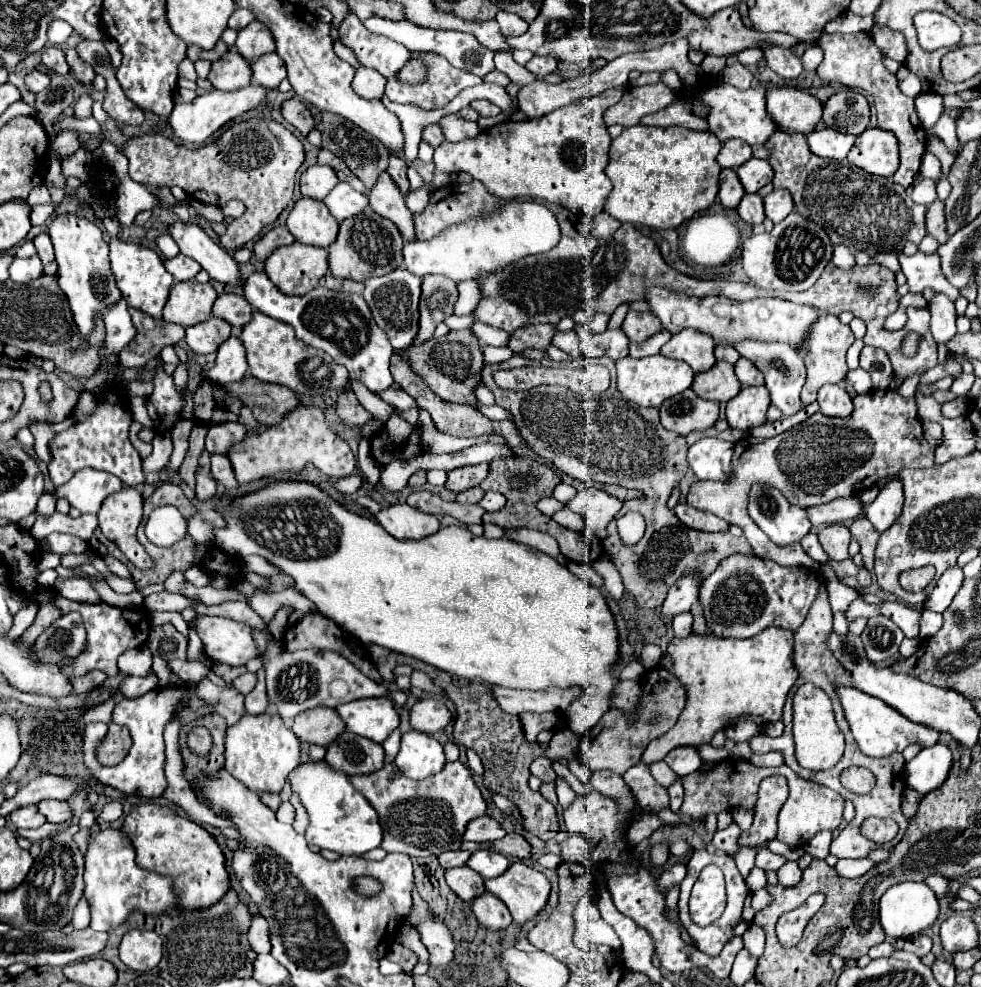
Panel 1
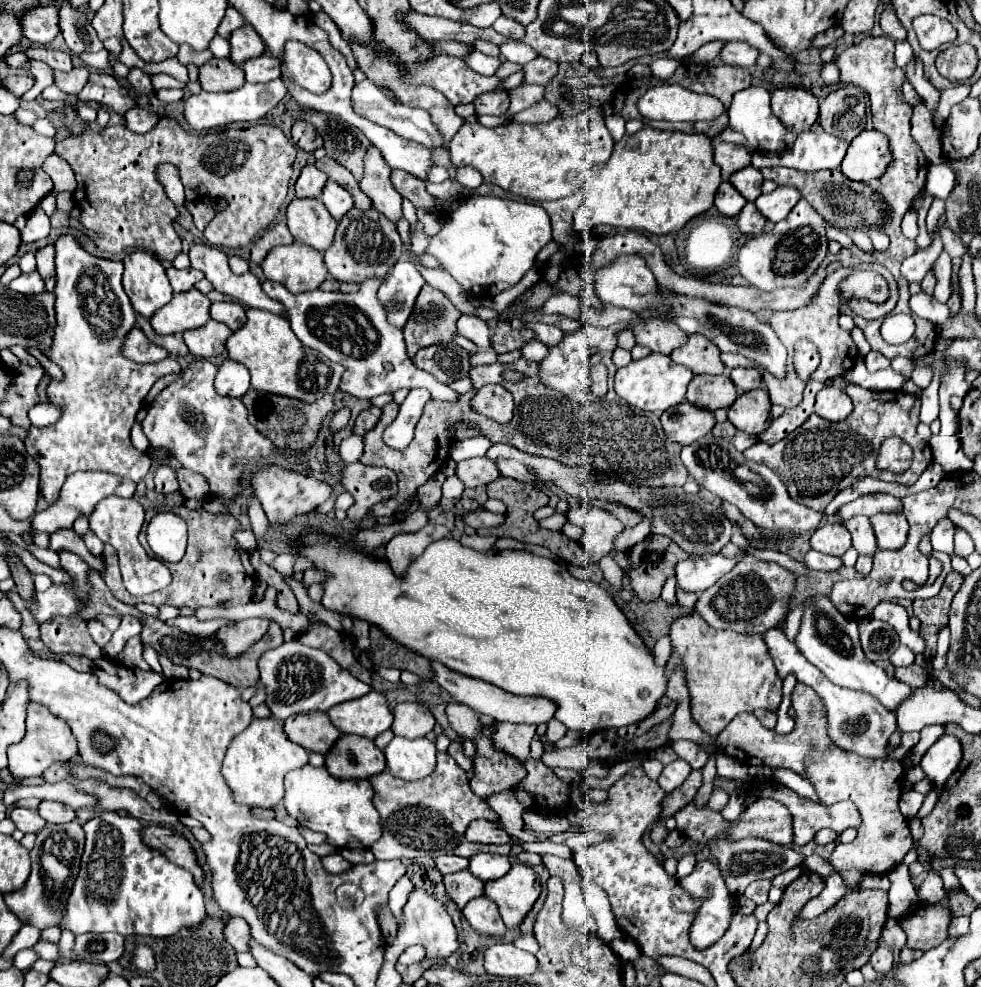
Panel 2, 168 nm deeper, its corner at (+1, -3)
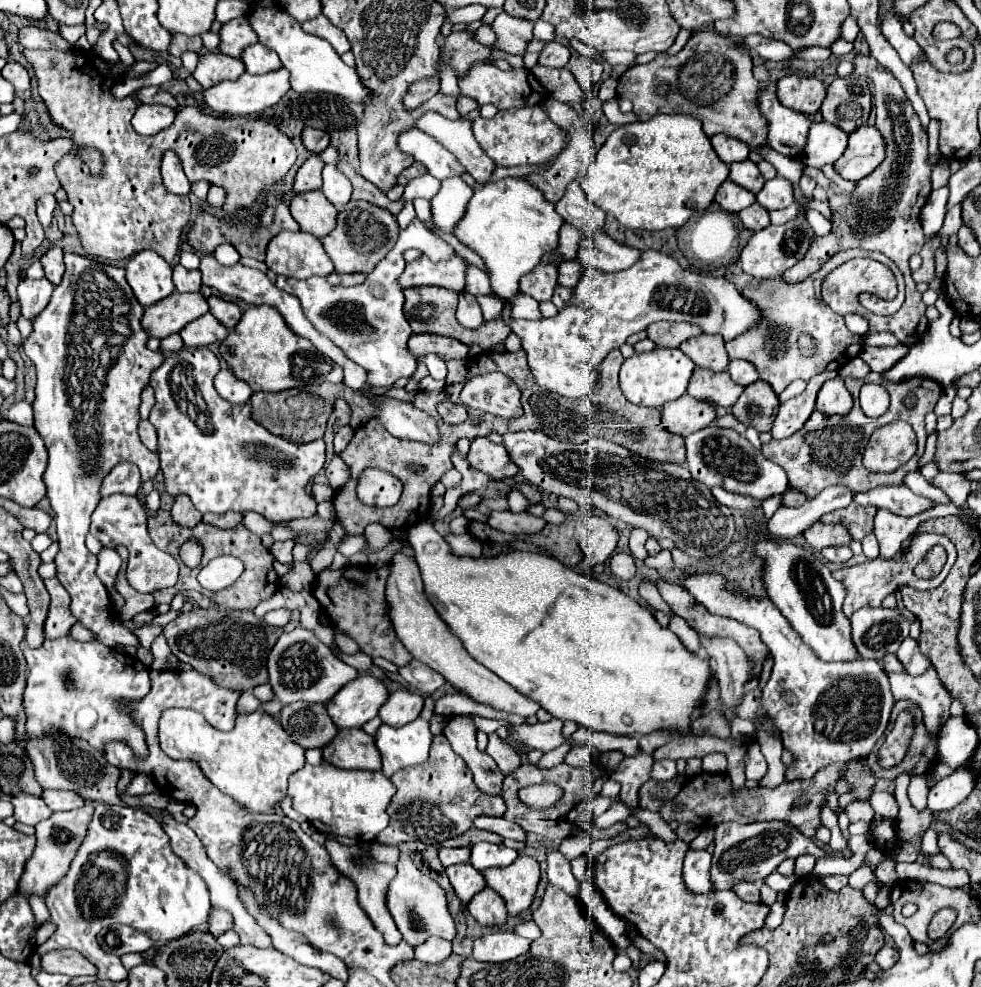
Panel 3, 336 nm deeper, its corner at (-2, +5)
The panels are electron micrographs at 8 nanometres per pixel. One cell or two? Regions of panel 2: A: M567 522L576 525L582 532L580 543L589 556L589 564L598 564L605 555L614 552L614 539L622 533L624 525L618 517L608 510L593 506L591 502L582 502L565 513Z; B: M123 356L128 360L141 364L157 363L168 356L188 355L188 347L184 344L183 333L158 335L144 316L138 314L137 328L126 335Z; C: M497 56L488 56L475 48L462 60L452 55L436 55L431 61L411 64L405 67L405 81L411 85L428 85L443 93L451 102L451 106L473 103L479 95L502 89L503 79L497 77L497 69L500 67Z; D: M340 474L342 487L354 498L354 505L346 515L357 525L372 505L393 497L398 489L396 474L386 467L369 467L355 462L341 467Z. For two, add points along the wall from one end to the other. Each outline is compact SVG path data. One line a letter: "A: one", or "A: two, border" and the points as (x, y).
A: one
B: two, border (137, 328), (153, 344), (162, 347), (168, 355)
C: two, border (464, 60), (476, 72), (494, 75)
D: one

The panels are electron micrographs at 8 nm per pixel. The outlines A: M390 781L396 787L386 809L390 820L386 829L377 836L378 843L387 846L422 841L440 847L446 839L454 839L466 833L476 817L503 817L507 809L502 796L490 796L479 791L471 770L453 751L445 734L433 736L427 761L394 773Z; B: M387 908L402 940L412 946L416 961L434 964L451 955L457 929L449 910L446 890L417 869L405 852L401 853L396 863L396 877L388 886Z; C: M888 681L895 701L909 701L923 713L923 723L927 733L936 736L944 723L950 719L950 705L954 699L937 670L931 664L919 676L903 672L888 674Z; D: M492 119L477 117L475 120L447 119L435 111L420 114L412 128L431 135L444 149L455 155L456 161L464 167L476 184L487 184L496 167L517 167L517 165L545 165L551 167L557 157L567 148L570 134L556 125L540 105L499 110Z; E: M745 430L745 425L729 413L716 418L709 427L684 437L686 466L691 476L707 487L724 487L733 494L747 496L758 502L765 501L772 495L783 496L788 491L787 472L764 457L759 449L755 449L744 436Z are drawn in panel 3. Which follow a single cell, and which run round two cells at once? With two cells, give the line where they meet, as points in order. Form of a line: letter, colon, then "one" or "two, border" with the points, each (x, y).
A: one
B: two, border (451, 942), (439, 936), (431, 935), (422, 942), (412, 946)
C: one
D: two, border (471, 121), (470, 129), (476, 143), (496, 166)
E: two, border (713, 424), (733, 428), (743, 435)

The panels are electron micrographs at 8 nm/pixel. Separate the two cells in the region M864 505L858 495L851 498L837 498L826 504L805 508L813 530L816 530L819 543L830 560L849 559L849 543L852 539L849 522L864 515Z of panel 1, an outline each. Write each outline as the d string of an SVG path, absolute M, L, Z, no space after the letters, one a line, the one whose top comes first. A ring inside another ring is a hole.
M853 495L851 498L837 498L826 504L810 506L804 510L813 530L818 530L831 524L849 524L855 518L864 515L864 509L858 495Z
M837 523L816 530L819 543L830 560L843 561L849 559L849 543L852 539L849 524Z

